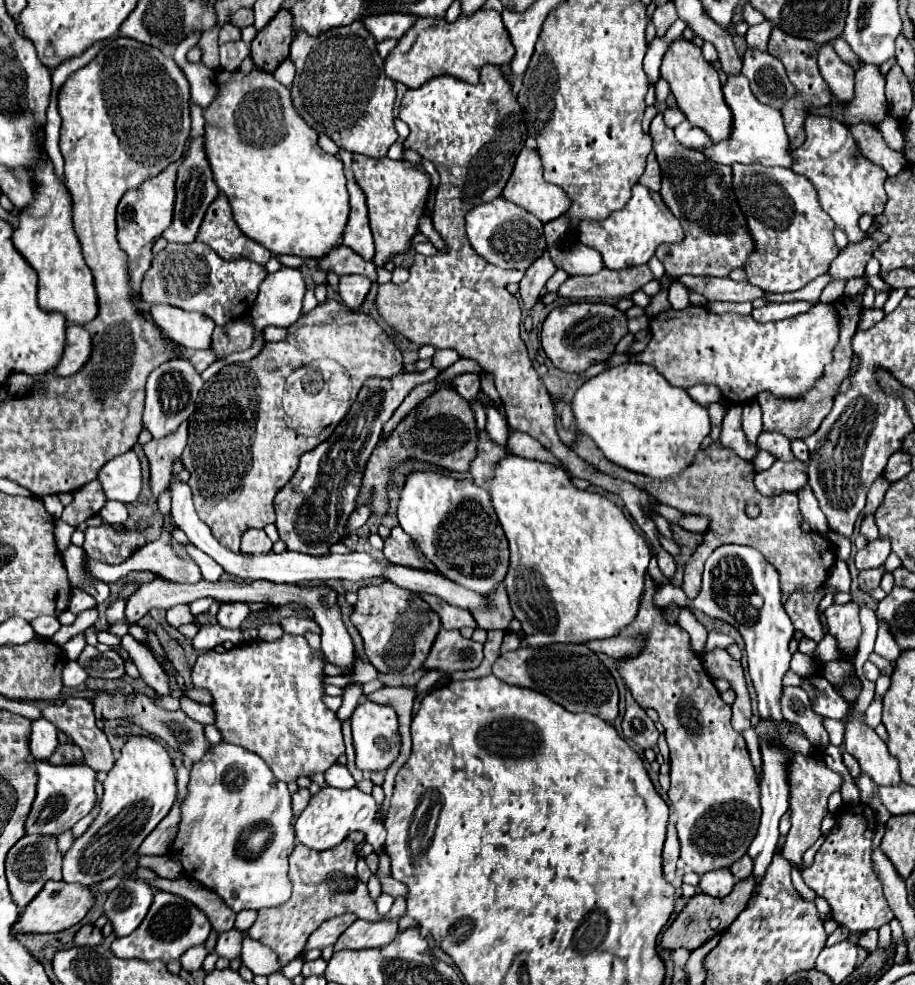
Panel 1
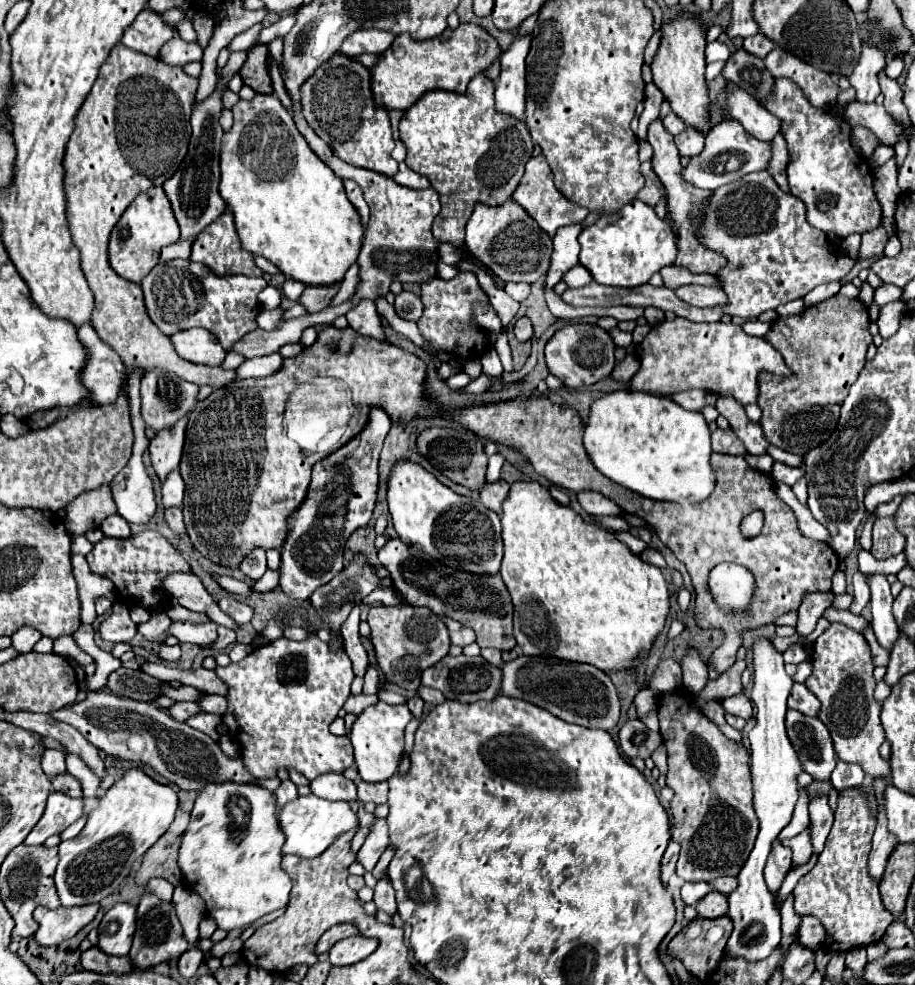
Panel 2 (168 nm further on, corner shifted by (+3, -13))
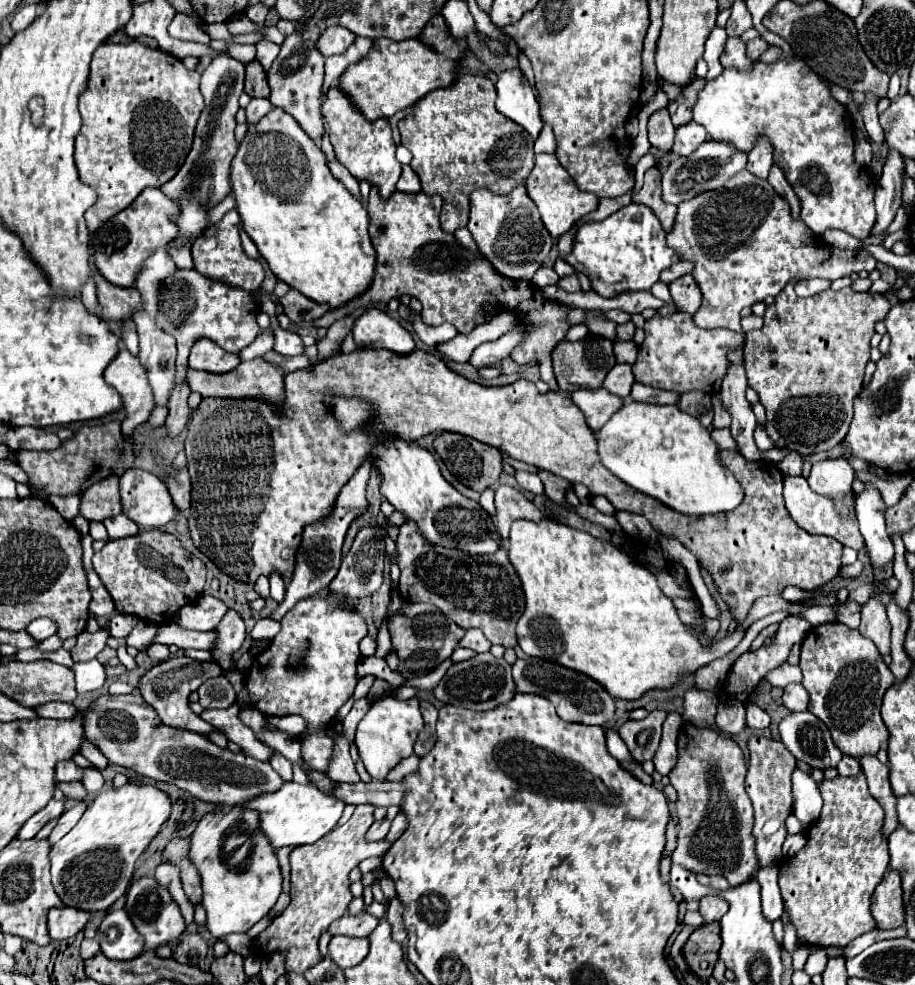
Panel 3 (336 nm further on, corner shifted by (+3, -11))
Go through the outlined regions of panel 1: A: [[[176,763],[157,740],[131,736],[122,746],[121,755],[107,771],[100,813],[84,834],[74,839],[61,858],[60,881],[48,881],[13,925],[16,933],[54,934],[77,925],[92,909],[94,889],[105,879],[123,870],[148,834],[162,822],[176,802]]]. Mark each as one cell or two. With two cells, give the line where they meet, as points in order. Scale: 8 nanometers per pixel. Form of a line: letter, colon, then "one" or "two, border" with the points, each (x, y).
A: two, border (62, 880), (78, 884), (93, 889)

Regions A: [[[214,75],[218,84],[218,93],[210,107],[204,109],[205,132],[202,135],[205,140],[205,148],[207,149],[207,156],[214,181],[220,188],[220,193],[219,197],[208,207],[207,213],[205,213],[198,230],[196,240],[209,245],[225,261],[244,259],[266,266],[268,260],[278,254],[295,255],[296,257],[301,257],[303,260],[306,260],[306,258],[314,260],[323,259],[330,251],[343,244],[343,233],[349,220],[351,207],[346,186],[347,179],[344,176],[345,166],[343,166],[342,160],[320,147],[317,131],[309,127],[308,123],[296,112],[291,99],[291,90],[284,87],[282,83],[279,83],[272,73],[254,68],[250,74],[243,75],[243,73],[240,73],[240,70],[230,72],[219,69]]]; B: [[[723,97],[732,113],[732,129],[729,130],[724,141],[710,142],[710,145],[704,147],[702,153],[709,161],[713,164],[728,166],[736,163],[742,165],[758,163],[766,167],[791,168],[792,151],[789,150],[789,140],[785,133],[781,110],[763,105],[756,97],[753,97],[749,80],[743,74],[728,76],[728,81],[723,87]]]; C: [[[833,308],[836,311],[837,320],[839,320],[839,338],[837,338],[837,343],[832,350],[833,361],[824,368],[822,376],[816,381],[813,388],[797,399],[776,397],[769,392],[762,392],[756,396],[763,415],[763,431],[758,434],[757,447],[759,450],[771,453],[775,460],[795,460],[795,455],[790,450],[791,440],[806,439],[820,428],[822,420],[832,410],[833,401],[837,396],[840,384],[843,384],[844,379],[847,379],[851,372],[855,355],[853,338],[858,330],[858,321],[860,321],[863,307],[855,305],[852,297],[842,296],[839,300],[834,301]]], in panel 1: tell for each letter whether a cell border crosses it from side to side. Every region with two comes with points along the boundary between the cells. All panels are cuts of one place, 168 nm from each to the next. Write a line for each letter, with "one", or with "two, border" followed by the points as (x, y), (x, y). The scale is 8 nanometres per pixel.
A: two, border (220, 192), (227, 198), (233, 220), (237, 226), (249, 238), (259, 242), (273, 255)
B: one
C: two, border (763, 430), (781, 432), (790, 440)

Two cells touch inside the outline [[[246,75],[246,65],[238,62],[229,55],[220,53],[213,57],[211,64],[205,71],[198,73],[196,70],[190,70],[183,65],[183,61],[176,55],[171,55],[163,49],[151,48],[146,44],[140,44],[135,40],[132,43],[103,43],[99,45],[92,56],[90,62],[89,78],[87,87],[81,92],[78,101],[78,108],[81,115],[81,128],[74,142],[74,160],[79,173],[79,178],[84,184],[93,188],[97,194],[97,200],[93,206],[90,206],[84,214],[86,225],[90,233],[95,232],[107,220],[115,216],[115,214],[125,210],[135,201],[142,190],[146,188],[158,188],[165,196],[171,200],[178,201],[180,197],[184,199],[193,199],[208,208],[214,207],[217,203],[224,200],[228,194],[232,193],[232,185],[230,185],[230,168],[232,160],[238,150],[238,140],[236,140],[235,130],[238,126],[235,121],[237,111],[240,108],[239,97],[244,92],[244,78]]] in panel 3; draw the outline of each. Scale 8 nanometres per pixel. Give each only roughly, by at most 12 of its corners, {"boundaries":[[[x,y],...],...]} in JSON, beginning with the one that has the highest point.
{"boundaries":[[[135,40],[79,96],[90,233],[179,172],[198,71]],[[224,53],[200,73],[193,145],[160,188],[212,208],[232,193],[246,65]]]}

